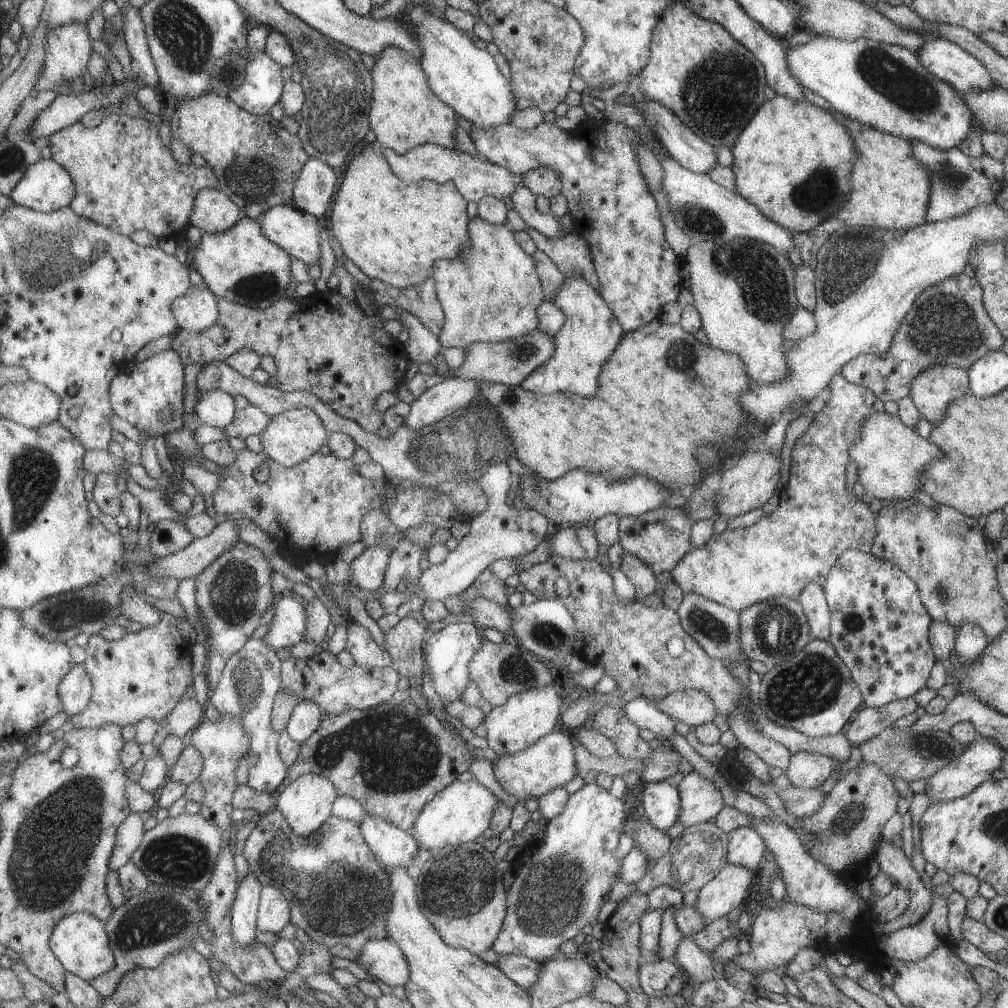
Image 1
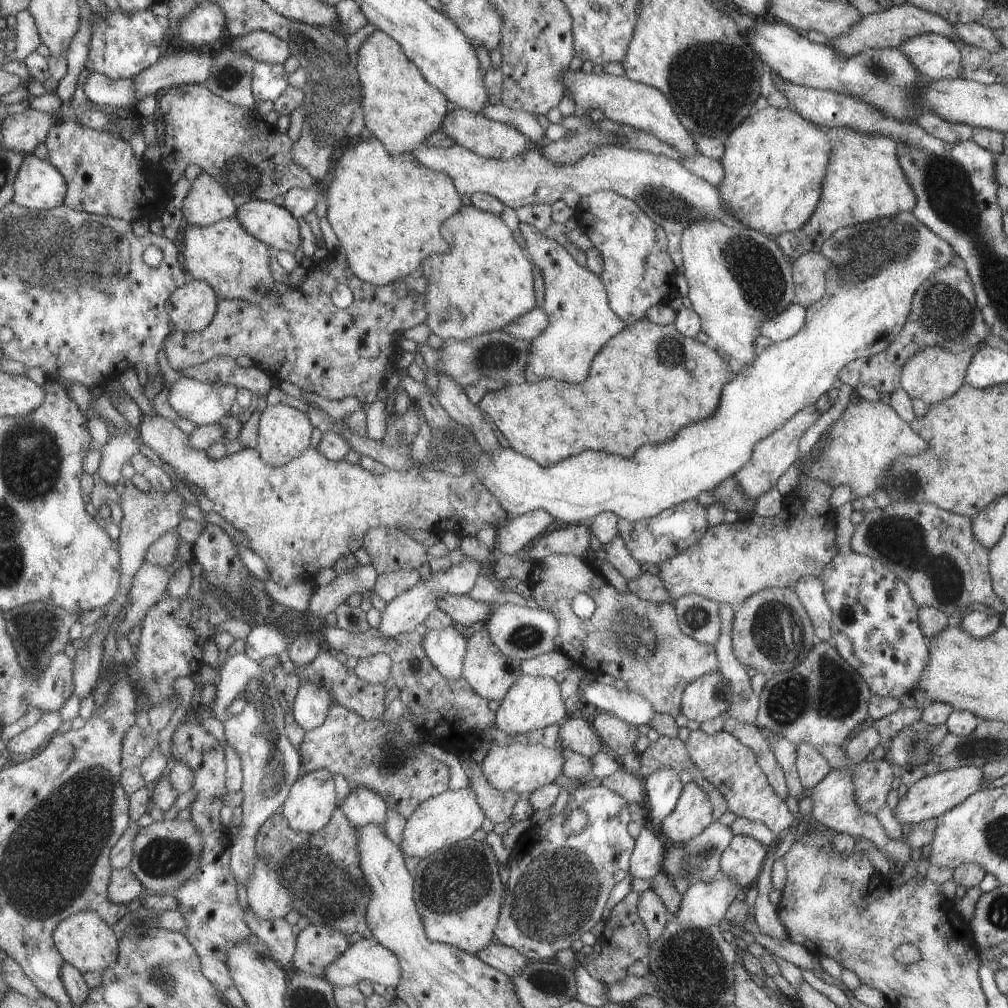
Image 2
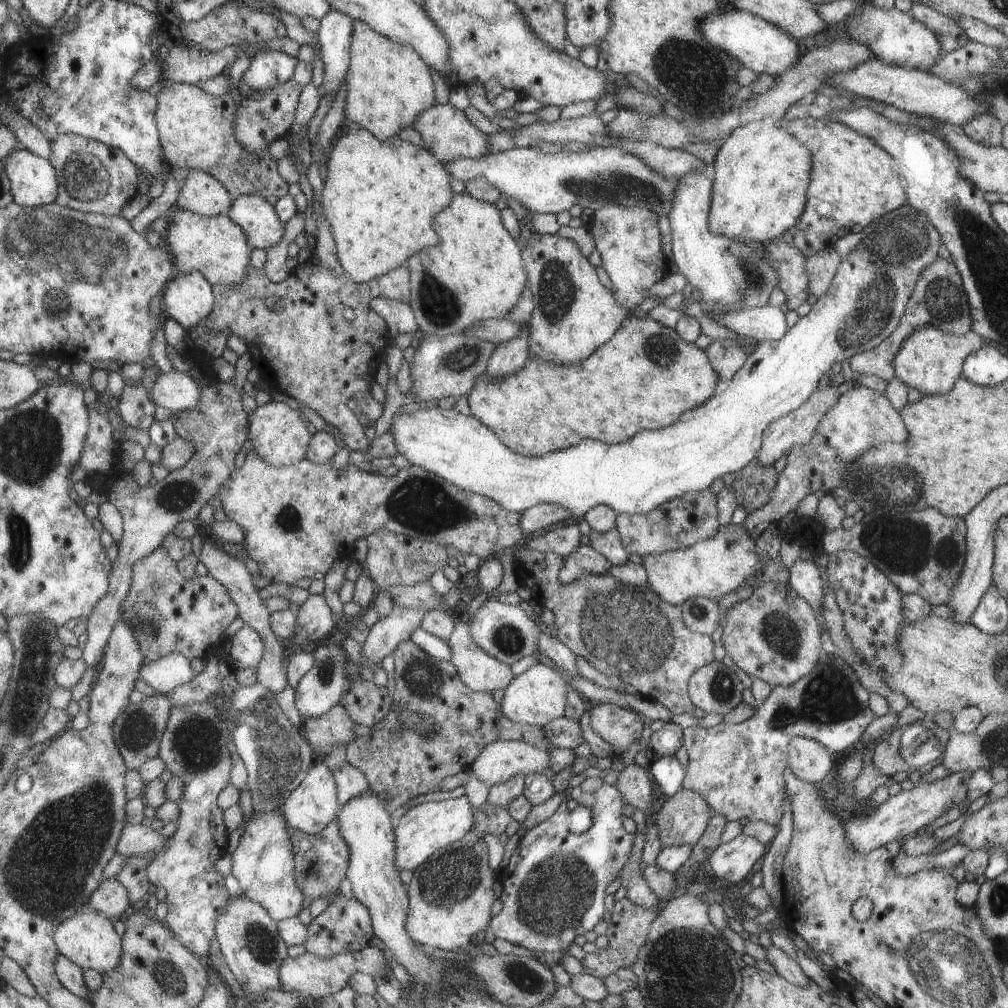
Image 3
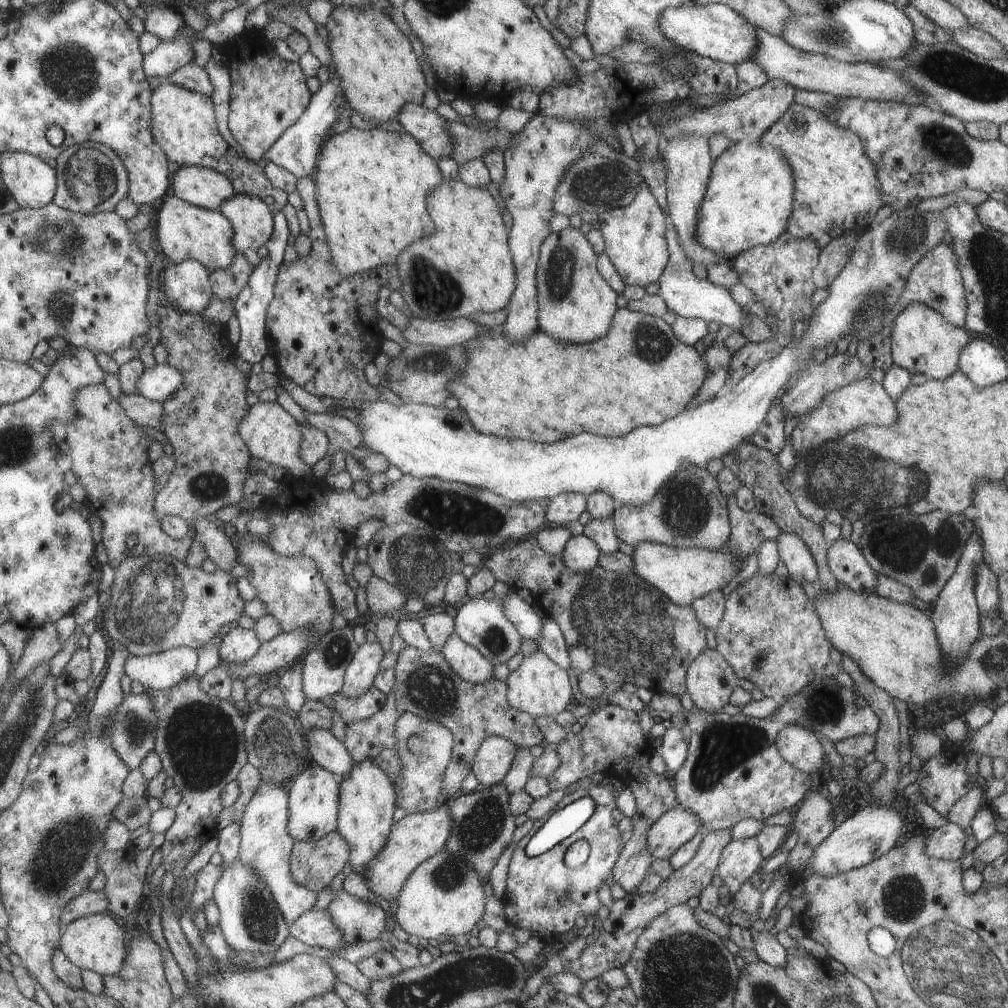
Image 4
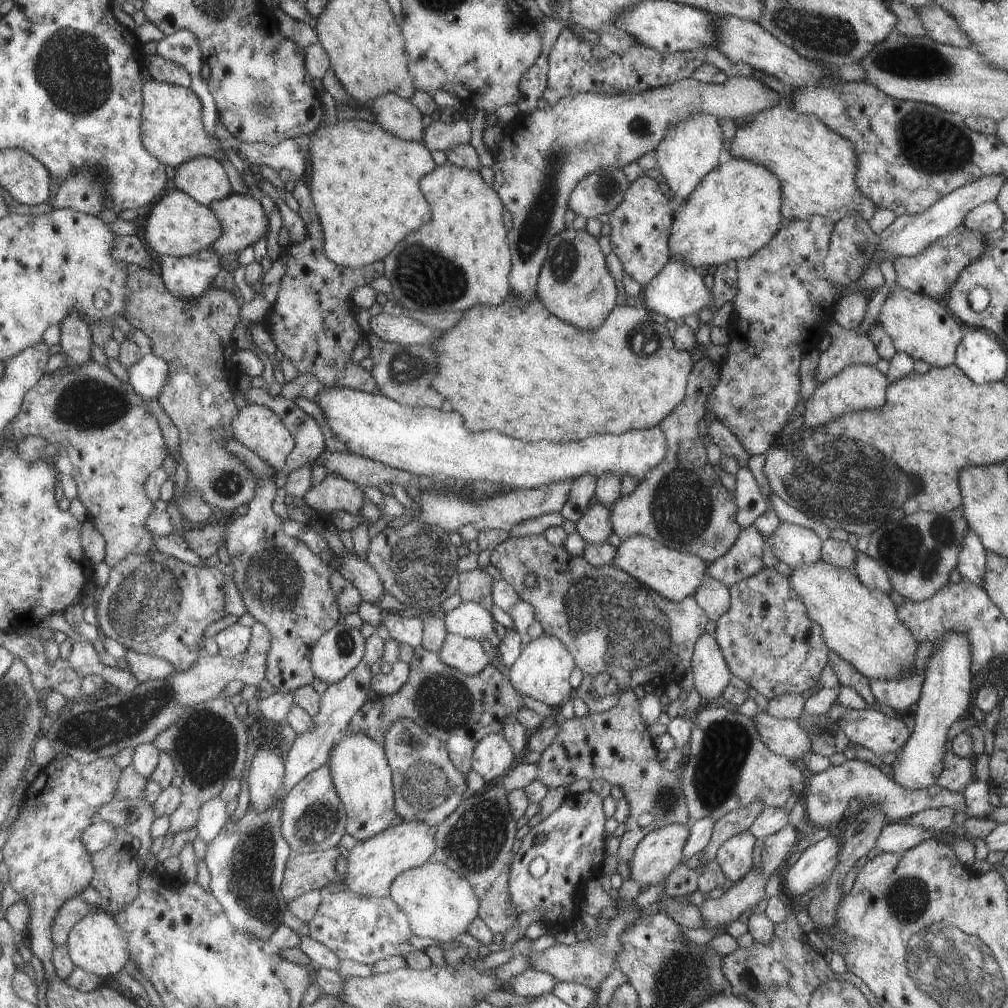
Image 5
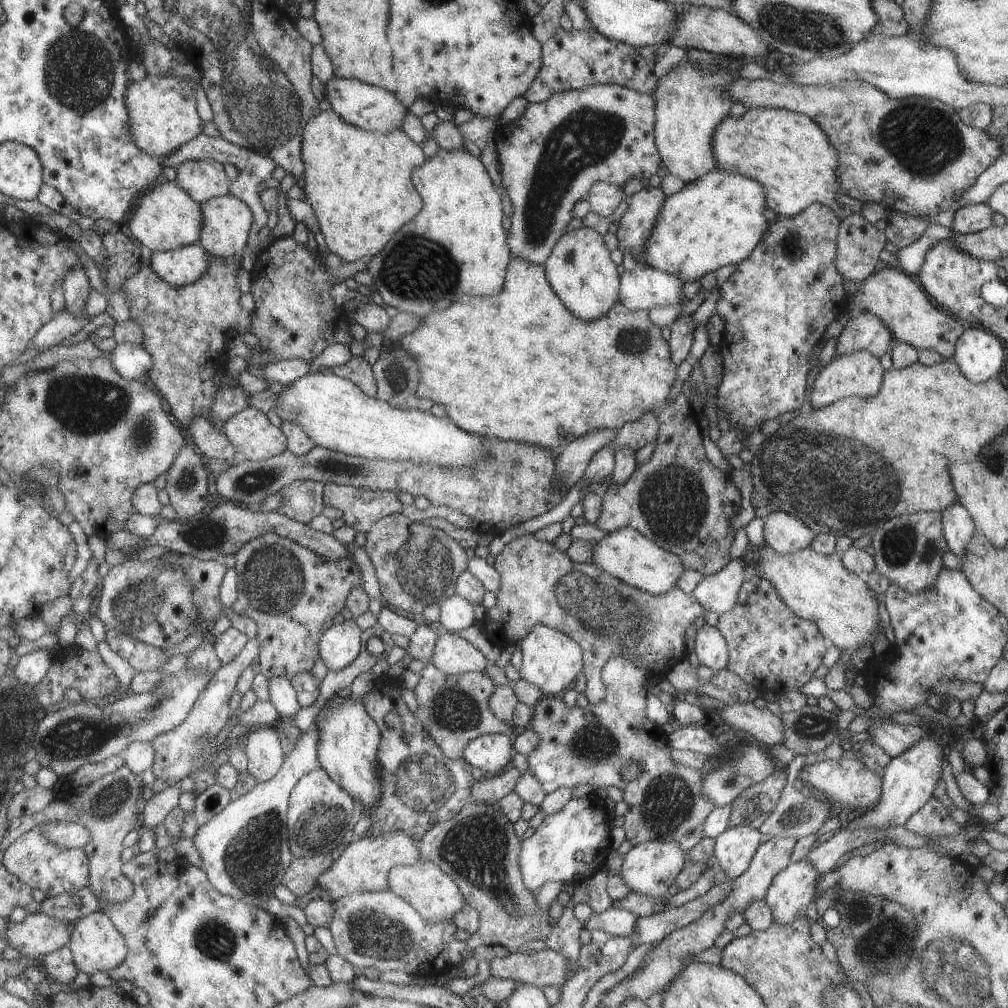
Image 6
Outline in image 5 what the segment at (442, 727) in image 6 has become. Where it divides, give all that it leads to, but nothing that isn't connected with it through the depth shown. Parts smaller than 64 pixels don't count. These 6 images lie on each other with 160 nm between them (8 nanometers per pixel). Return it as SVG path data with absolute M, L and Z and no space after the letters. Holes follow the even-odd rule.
M421 646L413 649L405 684L392 695L379 698L382 716L355 714L355 718L351 718L351 726L344 732L363 732L367 738L382 744L384 734L395 720L409 718L423 731L429 732L446 744L450 762L466 776L473 770L470 758L475 746L487 734L501 733L507 718L511 718L511 714L516 716L519 710L525 708L522 696L514 689L507 676L491 664L487 664L481 672L467 676L441 662L438 653L426 651Z

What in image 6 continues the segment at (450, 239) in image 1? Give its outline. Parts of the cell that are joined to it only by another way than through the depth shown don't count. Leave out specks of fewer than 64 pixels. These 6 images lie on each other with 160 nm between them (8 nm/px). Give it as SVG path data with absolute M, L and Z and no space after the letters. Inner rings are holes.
M320 111L310 119L302 134L301 160L305 164L302 199L313 210L327 249L343 262L373 258L386 246L391 234L421 208L421 198L413 184L413 172L424 164L425 158L421 148L400 129L387 134L365 131L350 125L334 111Z

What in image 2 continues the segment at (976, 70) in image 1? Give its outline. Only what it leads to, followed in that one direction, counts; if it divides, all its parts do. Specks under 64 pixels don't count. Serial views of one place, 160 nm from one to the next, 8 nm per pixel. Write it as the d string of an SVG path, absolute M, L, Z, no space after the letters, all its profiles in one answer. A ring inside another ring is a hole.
M919 34L903 40L901 45L903 54L911 60L920 74L931 80L943 80L943 78L959 78L962 73L962 52L951 40L939 34Z

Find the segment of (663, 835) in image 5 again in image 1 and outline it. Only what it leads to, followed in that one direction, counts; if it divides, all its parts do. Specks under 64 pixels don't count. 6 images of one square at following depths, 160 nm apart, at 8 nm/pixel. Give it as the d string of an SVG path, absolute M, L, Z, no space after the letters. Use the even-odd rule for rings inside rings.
M694 770L684 774L678 784L681 810L678 822L690 827L713 818L724 806L718 784L710 784Z

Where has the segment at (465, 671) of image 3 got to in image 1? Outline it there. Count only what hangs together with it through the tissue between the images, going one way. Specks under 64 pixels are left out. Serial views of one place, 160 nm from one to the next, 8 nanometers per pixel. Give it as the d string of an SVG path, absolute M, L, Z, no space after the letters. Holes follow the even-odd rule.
M484 638L482 648L475 652L469 662L468 672L470 680L477 685L482 701L487 701L492 707L502 705L512 694L559 682L546 662L507 639L501 643L493 643Z

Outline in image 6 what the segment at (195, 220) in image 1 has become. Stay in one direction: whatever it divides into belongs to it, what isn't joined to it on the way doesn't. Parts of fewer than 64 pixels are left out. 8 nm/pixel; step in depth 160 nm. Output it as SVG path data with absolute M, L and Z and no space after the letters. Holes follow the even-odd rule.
M211 159L185 160L176 166L174 183L198 204L227 195L229 180L223 166Z

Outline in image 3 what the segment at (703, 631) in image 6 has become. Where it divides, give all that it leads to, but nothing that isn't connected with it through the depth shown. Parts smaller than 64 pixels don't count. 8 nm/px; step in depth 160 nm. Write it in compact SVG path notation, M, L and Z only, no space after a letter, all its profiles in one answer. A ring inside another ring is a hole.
M717 660L695 670L689 679L690 702L706 715L730 713L742 702L743 690L735 672Z

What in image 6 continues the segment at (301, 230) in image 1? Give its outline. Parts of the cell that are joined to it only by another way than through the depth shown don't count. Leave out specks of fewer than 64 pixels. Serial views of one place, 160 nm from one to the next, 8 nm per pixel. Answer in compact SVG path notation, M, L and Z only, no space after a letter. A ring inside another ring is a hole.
M231 194L211 198L201 202L203 230L198 243L209 256L231 257L238 255L245 247L247 235L252 223L249 206L242 199L235 198Z

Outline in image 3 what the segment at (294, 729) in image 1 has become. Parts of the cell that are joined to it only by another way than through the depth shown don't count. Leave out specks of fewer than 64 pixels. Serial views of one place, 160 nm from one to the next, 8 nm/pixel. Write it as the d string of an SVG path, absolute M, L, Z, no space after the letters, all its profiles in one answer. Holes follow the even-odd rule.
M328 640L326 644L321 644L315 648L313 652L313 666L309 672L297 682L297 685L292 688L294 693L294 704L298 710L299 716L302 720L309 720L309 718L319 718L327 713L327 710L334 706L341 696L341 692L345 690L345 652L337 646L337 644L330 644Z

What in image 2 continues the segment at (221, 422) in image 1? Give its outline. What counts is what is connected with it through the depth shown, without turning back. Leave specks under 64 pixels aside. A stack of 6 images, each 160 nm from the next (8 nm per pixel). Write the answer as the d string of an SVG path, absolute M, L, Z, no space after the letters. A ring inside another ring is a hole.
M186 377L170 384L169 406L194 427L219 422L235 402L235 386L203 383Z

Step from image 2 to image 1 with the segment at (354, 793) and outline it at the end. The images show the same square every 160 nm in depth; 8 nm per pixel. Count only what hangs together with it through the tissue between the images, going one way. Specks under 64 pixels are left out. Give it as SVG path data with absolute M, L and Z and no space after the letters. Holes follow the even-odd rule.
M365 813L359 822L361 826L362 837L370 845L370 849L374 851L375 858L385 868L405 867L411 868L410 862L415 851L419 849L415 839L399 827L386 823L382 818L372 817L369 813Z

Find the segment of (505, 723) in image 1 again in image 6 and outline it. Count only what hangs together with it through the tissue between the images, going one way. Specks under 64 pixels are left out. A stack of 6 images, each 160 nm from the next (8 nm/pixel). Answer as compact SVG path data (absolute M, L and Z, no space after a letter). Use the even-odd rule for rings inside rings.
M541 624L533 626L531 632L522 639L519 648L519 678L539 688L545 697L553 697L555 692L567 688L573 680L573 674L579 674L581 670L581 647L569 635L553 628Z

